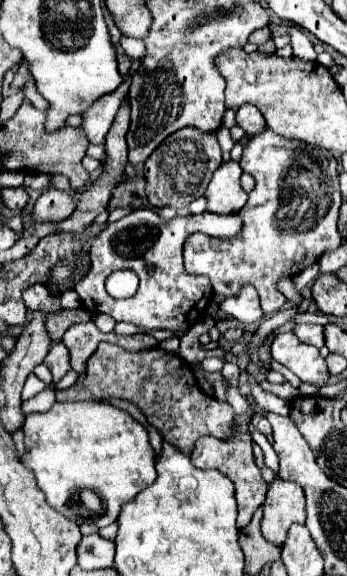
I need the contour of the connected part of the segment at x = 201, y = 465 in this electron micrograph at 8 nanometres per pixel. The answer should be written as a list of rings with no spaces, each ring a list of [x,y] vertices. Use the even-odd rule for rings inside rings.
[[[249,397],[249,411],[247,416],[235,415],[235,421],[237,423],[237,431],[231,439],[217,439],[217,437],[211,437],[211,435],[205,435],[201,437],[197,443],[195,443],[195,449],[191,453],[191,463],[197,467],[197,469],[219,469],[225,477],[229,477],[235,485],[235,499],[237,499],[237,505],[239,505],[239,517],[237,517],[237,527],[243,529],[249,525],[253,513],[257,511],[257,507],[263,505],[265,501],[265,493],[263,493],[263,485],[267,485],[261,477],[261,471],[259,467],[255,465],[253,461],[253,451],[251,451],[251,445],[253,445],[253,439],[251,439],[251,433],[249,433],[249,427],[247,420],[253,418],[257,411],[253,399]]]

